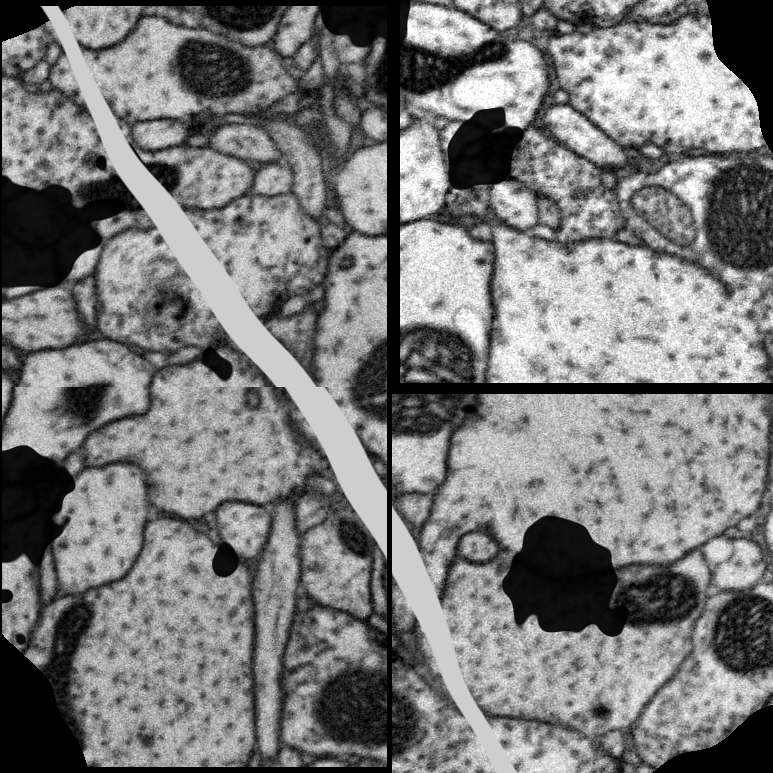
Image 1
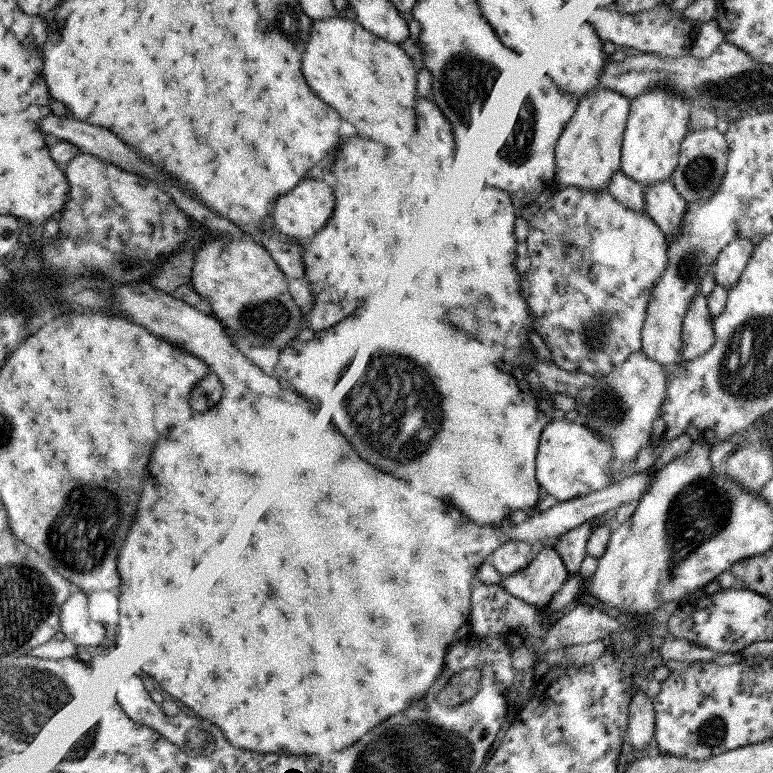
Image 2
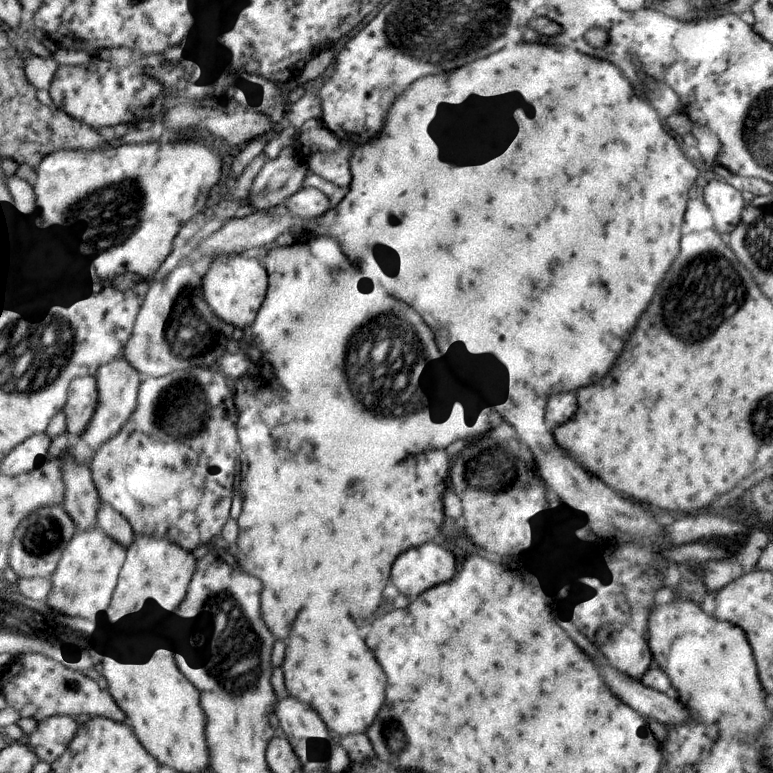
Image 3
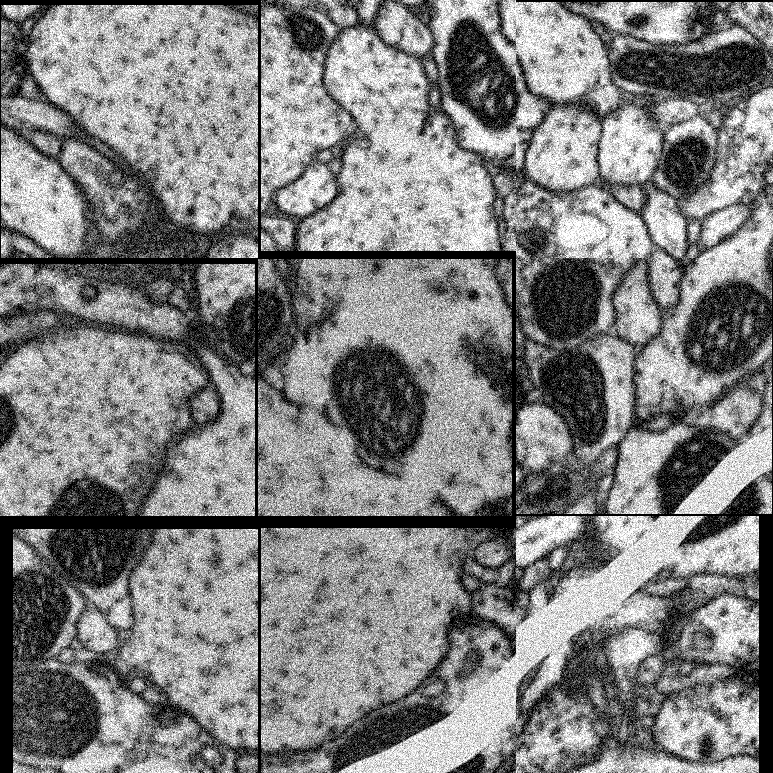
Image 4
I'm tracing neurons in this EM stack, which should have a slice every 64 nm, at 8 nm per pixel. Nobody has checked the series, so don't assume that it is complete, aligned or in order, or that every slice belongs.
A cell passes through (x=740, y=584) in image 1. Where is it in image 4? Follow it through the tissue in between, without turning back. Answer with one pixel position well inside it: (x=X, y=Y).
(x=94, y=632)

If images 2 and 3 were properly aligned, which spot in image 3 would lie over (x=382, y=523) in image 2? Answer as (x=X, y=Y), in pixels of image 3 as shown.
(x=425, y=261)

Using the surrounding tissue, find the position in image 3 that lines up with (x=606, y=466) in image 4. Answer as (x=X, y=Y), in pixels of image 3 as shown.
(x=180, y=247)

